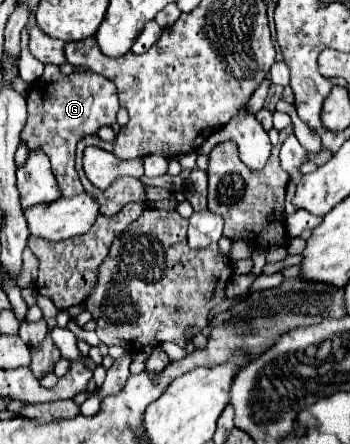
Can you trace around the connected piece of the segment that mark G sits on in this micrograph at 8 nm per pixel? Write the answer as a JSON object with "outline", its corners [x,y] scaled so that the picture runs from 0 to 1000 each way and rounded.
{"outline":[[[129,146],[129,164],[83,200],[77,250],[77,277],[60,295],[60,318],[77,327],[77,340],[123,340],[140,354],[180,444],[231,439],[237,417],[214,385],[214,327],[249,304],[277,304],[289,286],[329,277],[340,250],[329,191],[254,155],[180,169],[163,146]]]}

